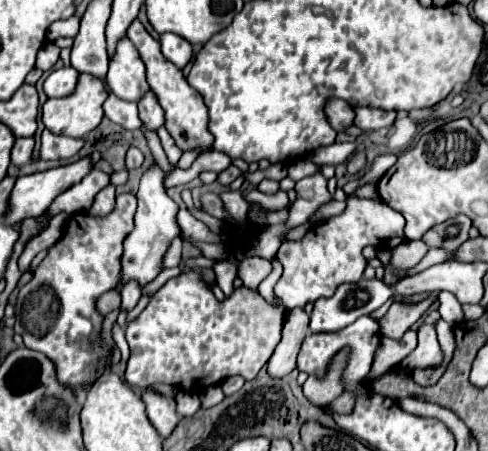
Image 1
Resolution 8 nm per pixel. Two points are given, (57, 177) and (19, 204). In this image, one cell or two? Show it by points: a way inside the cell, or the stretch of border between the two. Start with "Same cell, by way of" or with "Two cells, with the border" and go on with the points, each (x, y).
Same cell, by way of (38, 192)

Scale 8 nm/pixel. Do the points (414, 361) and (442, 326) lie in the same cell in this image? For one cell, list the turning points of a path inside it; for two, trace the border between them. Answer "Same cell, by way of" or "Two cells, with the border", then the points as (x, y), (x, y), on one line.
Two cells, with the border (437, 322), (436, 332), (438, 342), (441, 344), (444, 353), (444, 367)

